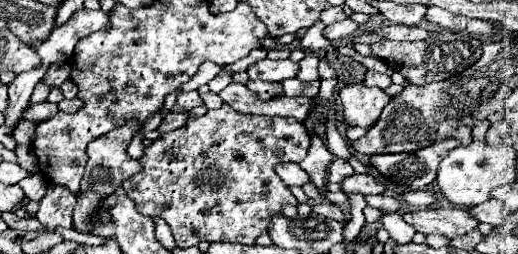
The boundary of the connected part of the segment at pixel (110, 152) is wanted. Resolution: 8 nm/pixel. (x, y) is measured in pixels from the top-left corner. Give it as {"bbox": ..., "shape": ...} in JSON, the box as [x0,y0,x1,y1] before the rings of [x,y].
{"bbox":[74,122,142,232],"shape":[[[126,122],[124,126],[114,128],[110,134],[104,134],[104,136],[100,136],[100,138],[96,138],[88,144],[88,150],[86,150],[88,162],[86,162],[86,168],[84,168],[84,176],[82,176],[82,182],[80,182],[80,192],[76,196],[78,202],[76,202],[76,208],[74,208],[74,226],[78,230],[84,232],[92,226],[88,216],[98,210],[100,200],[104,196],[110,196],[124,180],[128,180],[130,176],[134,176],[142,170],[142,164],[138,160],[130,158],[128,152],[126,152],[132,136],[138,134],[140,130],[142,130],[142,126],[138,122]]]}

